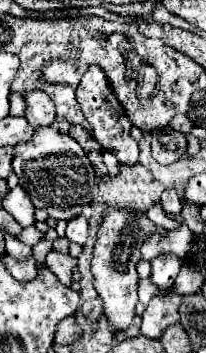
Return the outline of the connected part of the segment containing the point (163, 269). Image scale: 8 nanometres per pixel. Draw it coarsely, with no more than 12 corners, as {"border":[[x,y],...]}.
{"border":[[172,254],[150,260],[152,284],[170,288],[180,272]]}

